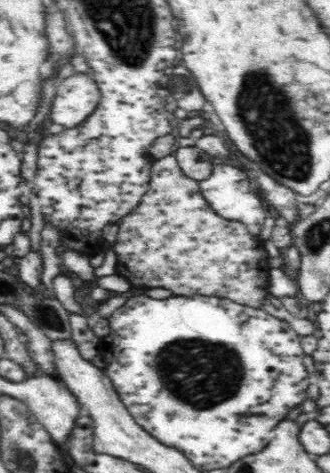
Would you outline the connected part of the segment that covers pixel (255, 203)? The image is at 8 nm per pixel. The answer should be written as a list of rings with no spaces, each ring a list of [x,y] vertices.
[[[218,162],[213,167],[213,173],[207,179],[199,181],[199,186],[201,186],[201,195],[205,196],[206,203],[209,203],[209,207],[213,208],[217,215],[229,221],[239,221],[253,236],[260,236],[267,217],[267,209],[260,195],[251,187],[251,181],[245,175],[245,171],[233,165]]]

